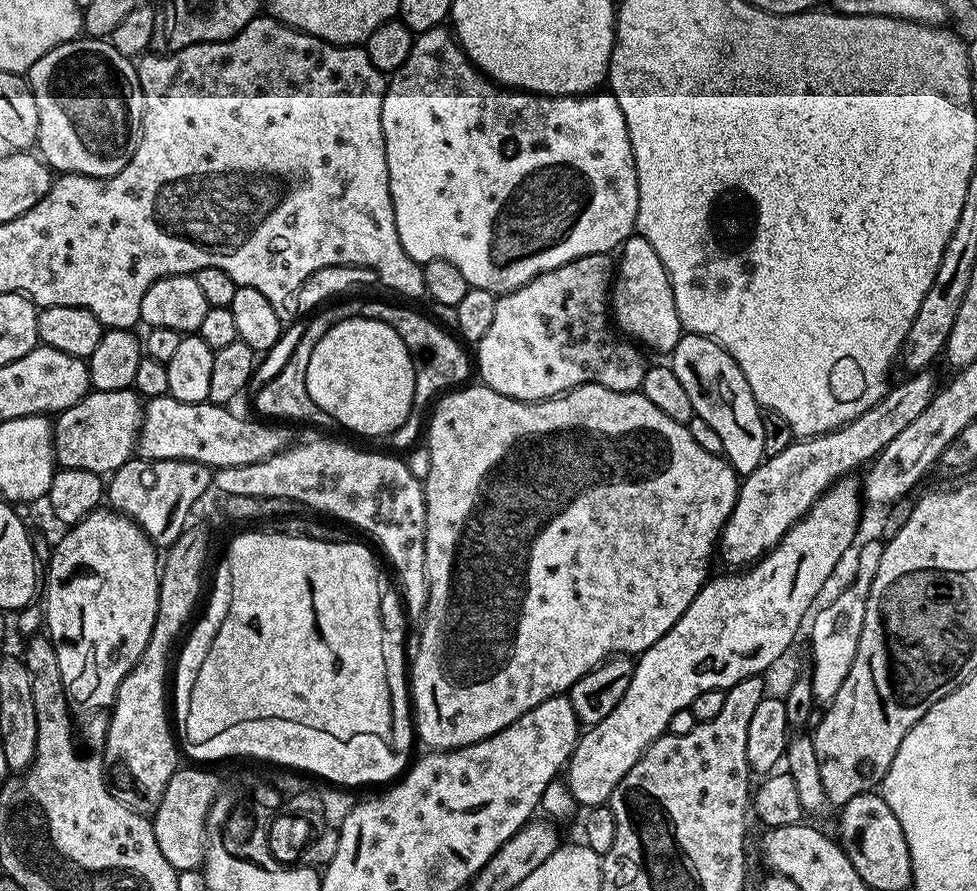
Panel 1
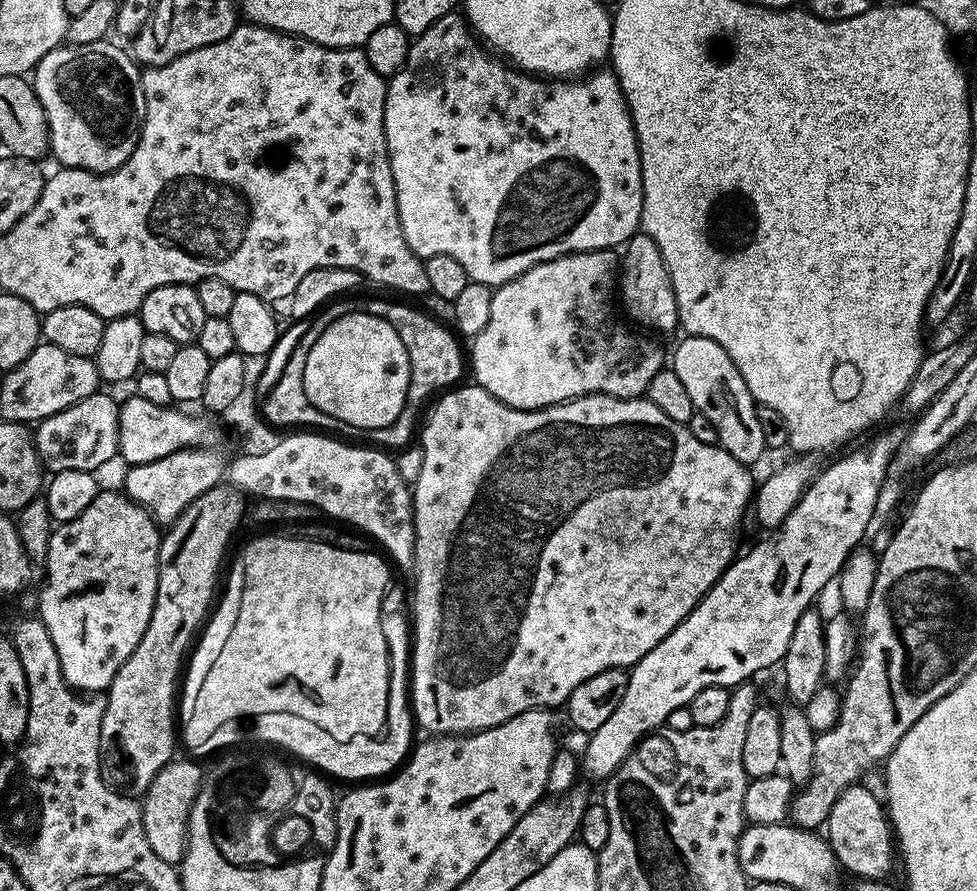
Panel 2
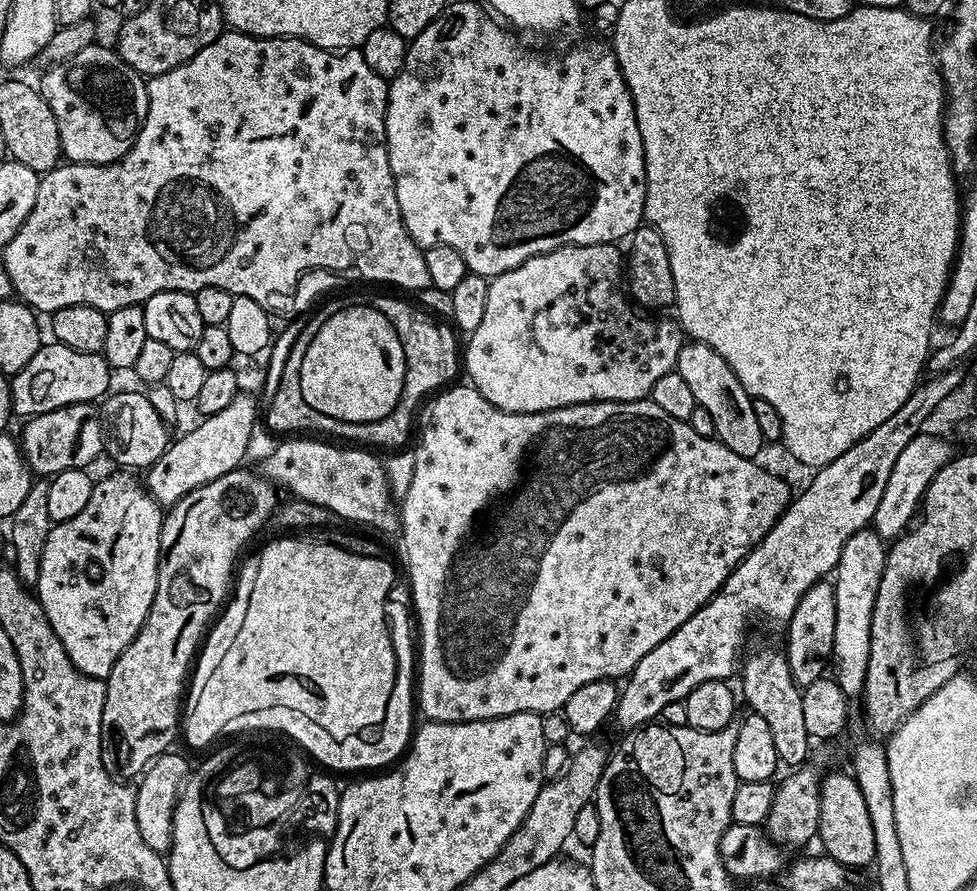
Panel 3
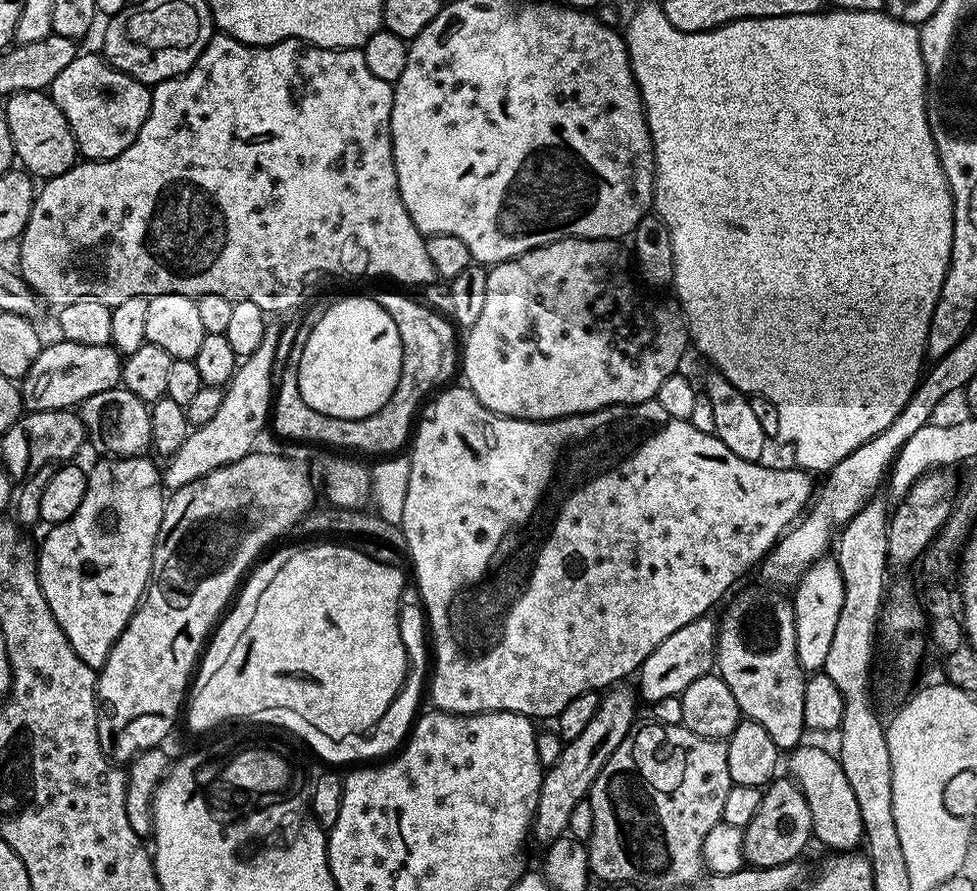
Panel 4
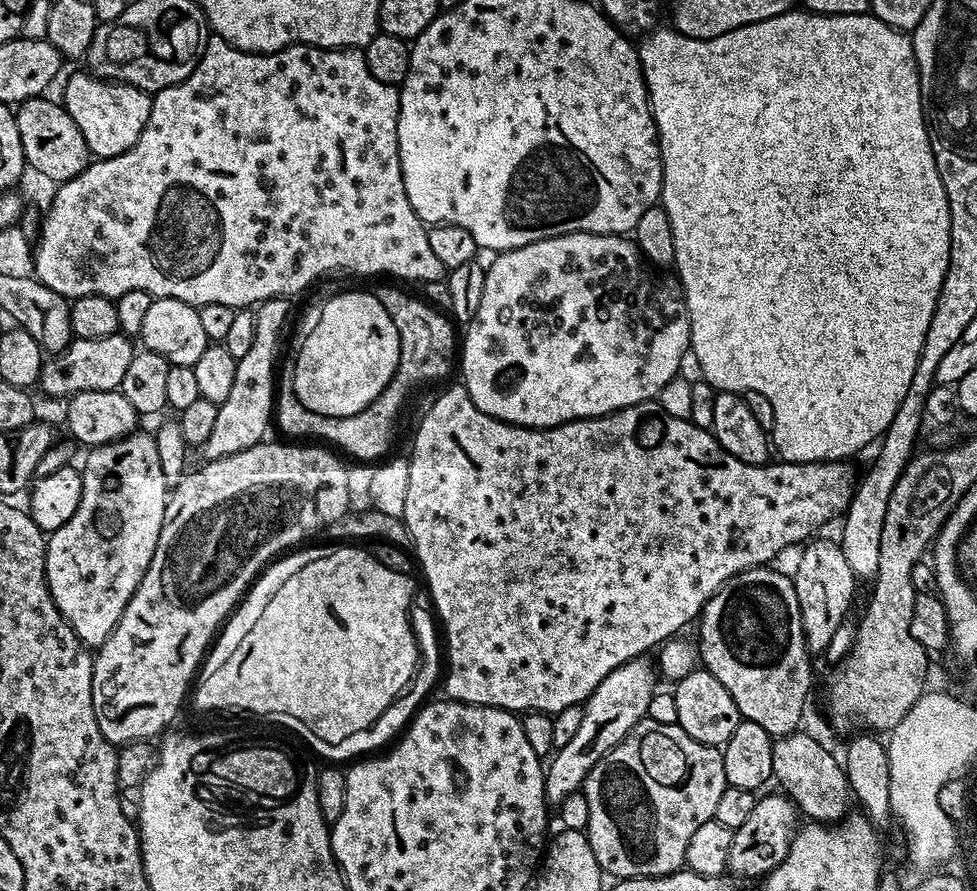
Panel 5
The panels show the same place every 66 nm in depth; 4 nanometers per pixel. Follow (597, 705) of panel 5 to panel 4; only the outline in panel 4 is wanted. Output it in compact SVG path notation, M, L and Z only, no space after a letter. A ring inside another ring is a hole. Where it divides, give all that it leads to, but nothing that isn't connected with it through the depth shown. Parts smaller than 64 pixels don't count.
M624 686L605 691L598 710L594 710L594 718L590 718L589 724L586 725L586 730L582 730L578 738L567 741L558 762L554 762L554 766L550 766L543 773L538 806L535 816L532 817L530 829L531 835L541 840L541 845L547 846L568 832L570 814L574 814L574 806L585 800L588 791L592 789L594 778L598 778L610 754L618 750L622 738L626 738L626 734L632 731L634 721L637 719L635 718L637 697L633 696L624 689Z

